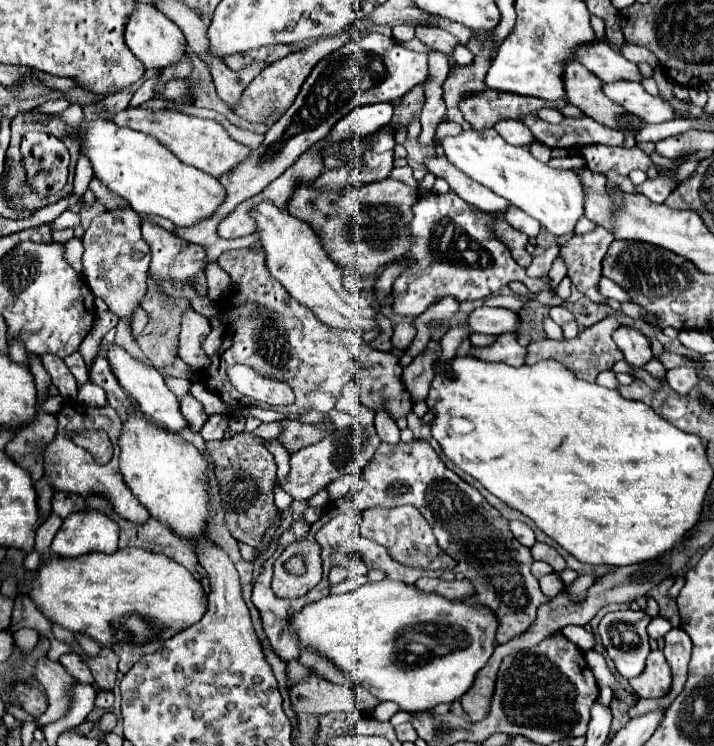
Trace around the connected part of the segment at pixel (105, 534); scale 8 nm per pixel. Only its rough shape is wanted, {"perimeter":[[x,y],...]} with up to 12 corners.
{"perimeter":[[98,511],[64,519],[58,557],[114,553],[118,525]]}

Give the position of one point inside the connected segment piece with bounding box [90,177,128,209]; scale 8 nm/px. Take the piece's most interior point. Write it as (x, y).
(110, 200)

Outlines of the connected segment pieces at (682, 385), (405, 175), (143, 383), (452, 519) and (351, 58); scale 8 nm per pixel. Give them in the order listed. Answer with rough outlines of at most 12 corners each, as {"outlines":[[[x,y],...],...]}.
{"outlines":[[[682,365],[666,373],[674,391],[686,395],[698,385],[696,367]],[[396,167],[390,177],[418,189],[412,167]],[[108,349],[114,375],[140,409],[172,431],[188,429],[164,377]],[[424,439],[382,443],[334,509],[414,505],[500,645],[548,603],[530,549]],[[366,33],[314,67],[264,143],[220,177],[218,215],[176,235],[206,261],[250,248],[218,221],[346,113],[424,83],[428,55]]]}

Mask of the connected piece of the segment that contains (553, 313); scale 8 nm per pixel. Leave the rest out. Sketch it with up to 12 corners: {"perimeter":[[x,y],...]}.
{"perimeter":[[562,305],[550,309],[552,317],[558,325],[566,321],[574,321],[572,313]]}

